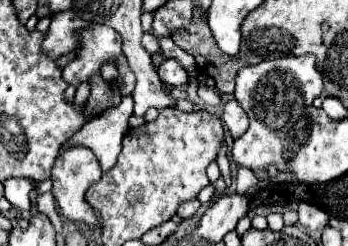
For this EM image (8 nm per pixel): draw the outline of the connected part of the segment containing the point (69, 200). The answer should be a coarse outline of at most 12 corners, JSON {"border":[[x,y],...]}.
{"border":[[87,147],[61,151],[53,197],[61,215],[101,229],[85,193],[101,179]]}

